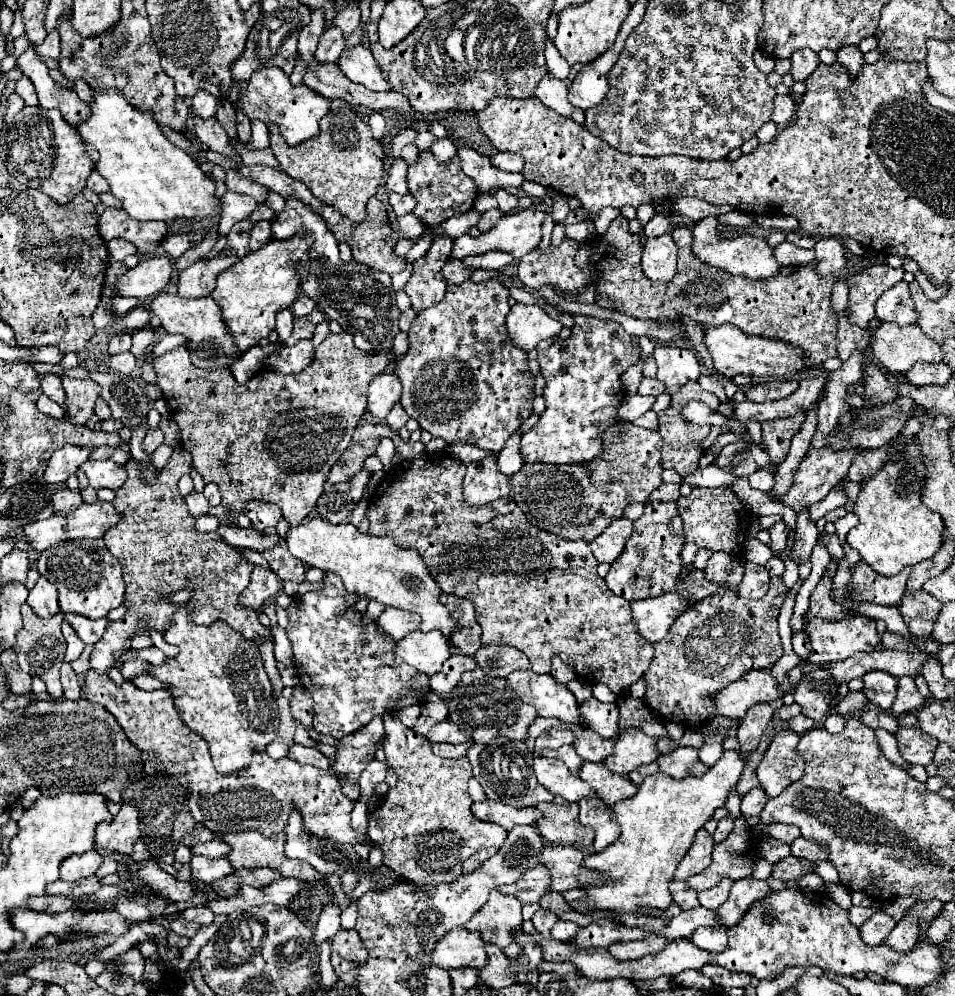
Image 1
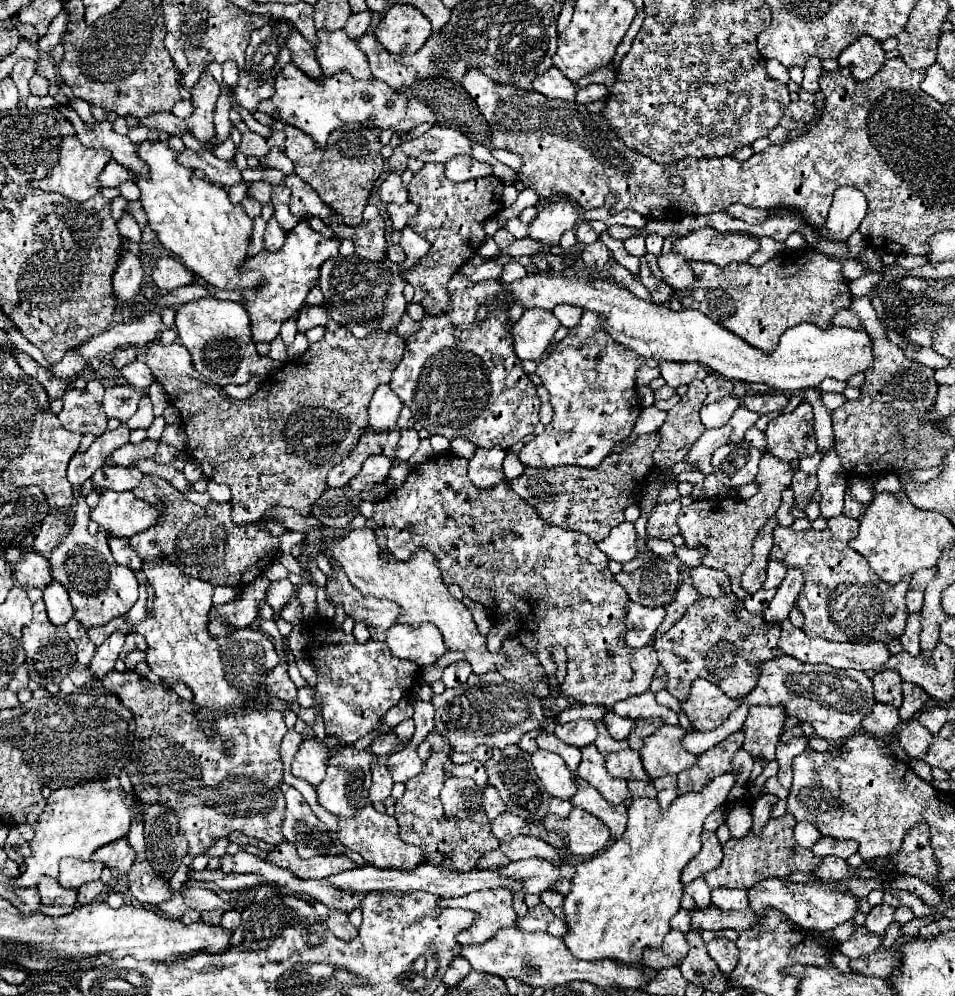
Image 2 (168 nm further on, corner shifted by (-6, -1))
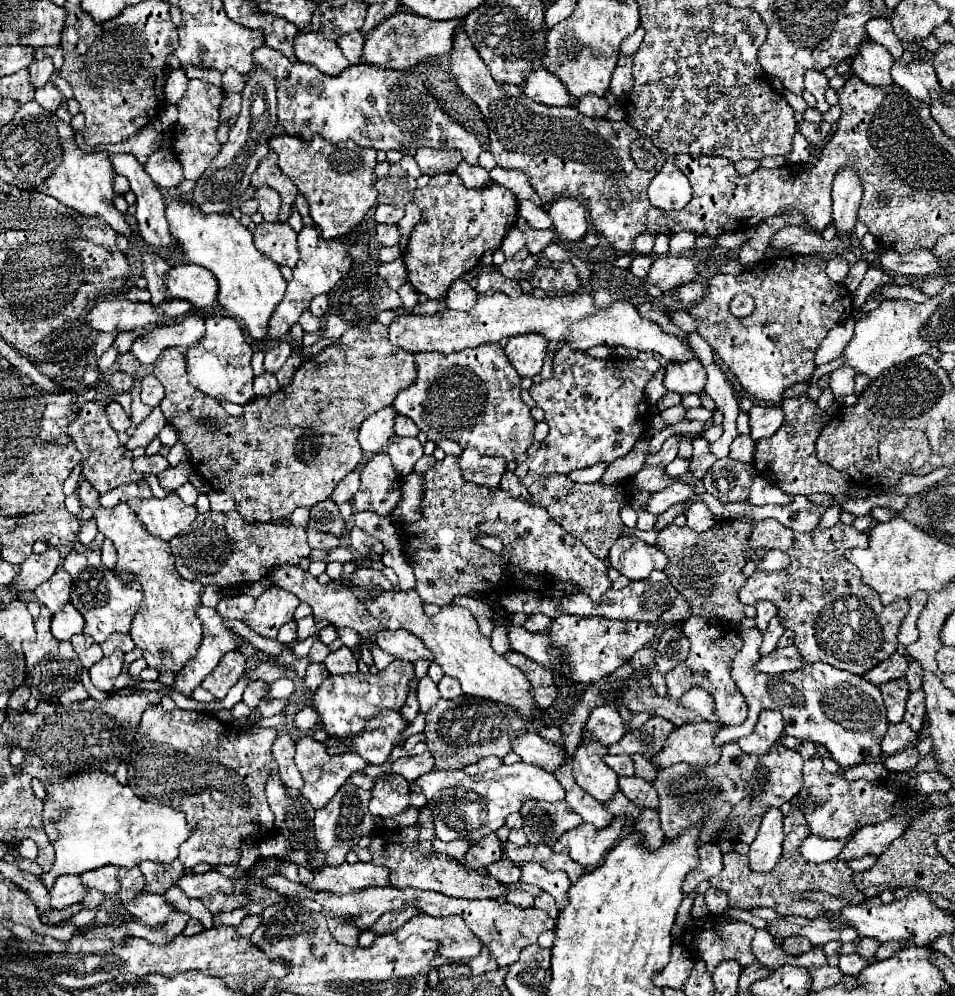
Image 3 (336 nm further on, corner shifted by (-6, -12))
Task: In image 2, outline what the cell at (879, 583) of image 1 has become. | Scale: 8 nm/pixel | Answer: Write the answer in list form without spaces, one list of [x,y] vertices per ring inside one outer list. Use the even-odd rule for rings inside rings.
[[[845,515],[829,519],[825,531],[793,531],[791,527],[775,527],[775,545],[771,555],[781,557],[789,567],[805,567],[805,585],[799,593],[799,609],[805,615],[803,631],[807,637],[823,637],[827,641],[881,641],[889,643],[897,639],[905,629],[907,605],[905,593],[911,577],[903,577],[899,583],[889,585],[869,569],[869,563],[849,547],[849,541],[857,535],[859,521]]]

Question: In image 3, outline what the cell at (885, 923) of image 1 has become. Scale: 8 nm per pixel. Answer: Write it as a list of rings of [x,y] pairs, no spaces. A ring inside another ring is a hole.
[[[847,954],[839,958],[839,970],[845,976],[857,976],[869,962],[857,954]]]

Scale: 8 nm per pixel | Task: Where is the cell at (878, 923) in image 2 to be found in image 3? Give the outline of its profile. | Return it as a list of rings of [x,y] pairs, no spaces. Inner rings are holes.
[[[861,938],[859,944],[857,944],[857,948],[855,948],[855,952],[857,952],[859,956],[863,956],[863,958],[871,958],[871,956],[875,956],[877,948],[879,948],[879,940]]]

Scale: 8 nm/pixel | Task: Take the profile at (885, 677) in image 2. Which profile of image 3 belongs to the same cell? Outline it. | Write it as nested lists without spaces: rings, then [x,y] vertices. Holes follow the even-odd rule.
[[[905,678],[889,680],[881,684],[881,692],[887,706],[887,718],[889,722],[901,722],[905,714],[905,702],[909,698],[909,684]]]

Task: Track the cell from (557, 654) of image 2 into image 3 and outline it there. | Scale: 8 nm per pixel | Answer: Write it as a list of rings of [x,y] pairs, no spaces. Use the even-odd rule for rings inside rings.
[[[533,614],[533,616],[529,616],[527,620],[525,620],[525,628],[529,630],[529,632],[545,632],[547,628],[549,628],[549,624],[551,624],[551,618],[549,616],[545,616],[545,614]]]

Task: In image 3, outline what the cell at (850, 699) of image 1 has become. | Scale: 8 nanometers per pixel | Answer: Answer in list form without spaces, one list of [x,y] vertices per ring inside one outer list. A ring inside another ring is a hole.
[[[905,722],[889,724],[889,730],[881,742],[881,748],[883,748],[883,754],[889,756],[905,750],[907,746],[913,746],[915,740],[917,740],[917,734]]]

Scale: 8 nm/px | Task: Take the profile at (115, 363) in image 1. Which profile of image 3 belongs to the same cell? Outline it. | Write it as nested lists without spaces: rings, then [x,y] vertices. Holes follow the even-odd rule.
[[[149,374],[149,376],[145,376],[145,378],[141,380],[141,400],[143,400],[147,406],[151,406],[151,408],[159,406],[161,400],[163,400],[163,396],[165,396],[163,384],[161,384],[155,376]]]

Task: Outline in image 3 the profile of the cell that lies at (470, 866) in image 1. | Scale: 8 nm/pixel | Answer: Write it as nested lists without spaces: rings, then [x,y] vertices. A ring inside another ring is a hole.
[[[504,852],[500,860],[489,864],[487,872],[489,872],[495,880],[505,882],[505,884],[513,884],[513,882],[521,880],[521,866],[519,866],[519,864],[513,864],[513,862],[506,857]]]

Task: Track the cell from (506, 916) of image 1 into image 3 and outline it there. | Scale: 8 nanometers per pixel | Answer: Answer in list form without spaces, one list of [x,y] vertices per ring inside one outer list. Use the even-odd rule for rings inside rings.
[[[419,914],[395,930],[395,936],[401,942],[411,934],[423,936],[425,940],[433,940],[437,944],[437,954],[449,960],[477,956],[483,948],[481,940],[477,940],[477,936],[465,926],[461,916],[433,918]]]

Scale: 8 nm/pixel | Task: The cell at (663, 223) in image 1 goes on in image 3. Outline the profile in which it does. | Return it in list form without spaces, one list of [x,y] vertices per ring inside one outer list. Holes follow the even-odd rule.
[[[637,254],[637,256],[633,258],[631,266],[629,266],[629,272],[631,272],[633,276],[637,276],[637,278],[645,278],[647,272],[649,272],[649,268],[651,268],[651,264],[653,264],[653,256]]]

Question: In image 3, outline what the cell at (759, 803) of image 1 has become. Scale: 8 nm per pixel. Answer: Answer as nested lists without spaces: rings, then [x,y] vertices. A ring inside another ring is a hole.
[[[769,808],[749,850],[749,868],[753,872],[770,872],[775,868],[782,853],[784,836],[781,810]]]

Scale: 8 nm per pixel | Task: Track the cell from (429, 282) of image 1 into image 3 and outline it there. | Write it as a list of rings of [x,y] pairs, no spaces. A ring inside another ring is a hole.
[[[437,174],[431,178],[431,182],[425,188],[417,188],[415,194],[415,204],[421,210],[421,220],[411,232],[411,238],[403,250],[403,262],[407,266],[407,276],[411,286],[419,294],[427,294],[429,298],[441,298],[447,294],[449,286],[453,280],[461,278],[465,272],[473,270],[487,250],[497,250],[501,246],[503,236],[515,228],[515,222],[519,218],[519,204],[517,196],[509,190],[499,186],[497,182],[491,182],[485,188],[465,188],[461,184],[461,178],[453,174]]]

